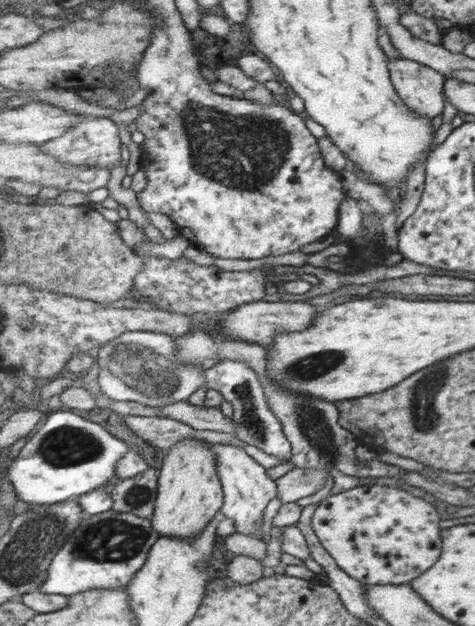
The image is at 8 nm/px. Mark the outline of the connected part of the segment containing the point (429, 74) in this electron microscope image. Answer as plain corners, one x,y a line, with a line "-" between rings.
402,57
389,61
389,66
396,91
414,115
430,120
442,115
446,105
444,95
448,77
423,63

